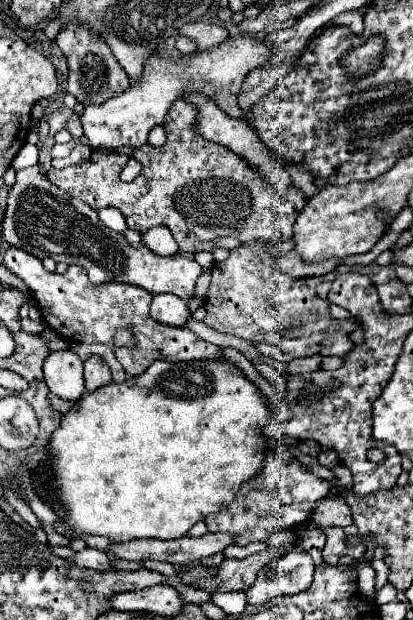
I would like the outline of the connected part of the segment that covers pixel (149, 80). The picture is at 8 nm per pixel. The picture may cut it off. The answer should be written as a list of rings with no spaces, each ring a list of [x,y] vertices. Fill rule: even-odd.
[[[252,35],[228,37],[212,49],[194,53],[192,57],[148,57],[140,83],[128,87],[122,95],[108,99],[102,105],[88,105],[80,115],[84,125],[84,135],[90,141],[90,147],[96,151],[116,151],[122,145],[140,147],[148,143],[148,133],[152,127],[162,125],[170,105],[190,93],[202,93],[212,99],[226,115],[242,117],[238,107],[238,91],[244,77],[264,63],[274,59],[274,47],[264,39],[254,39]]]

